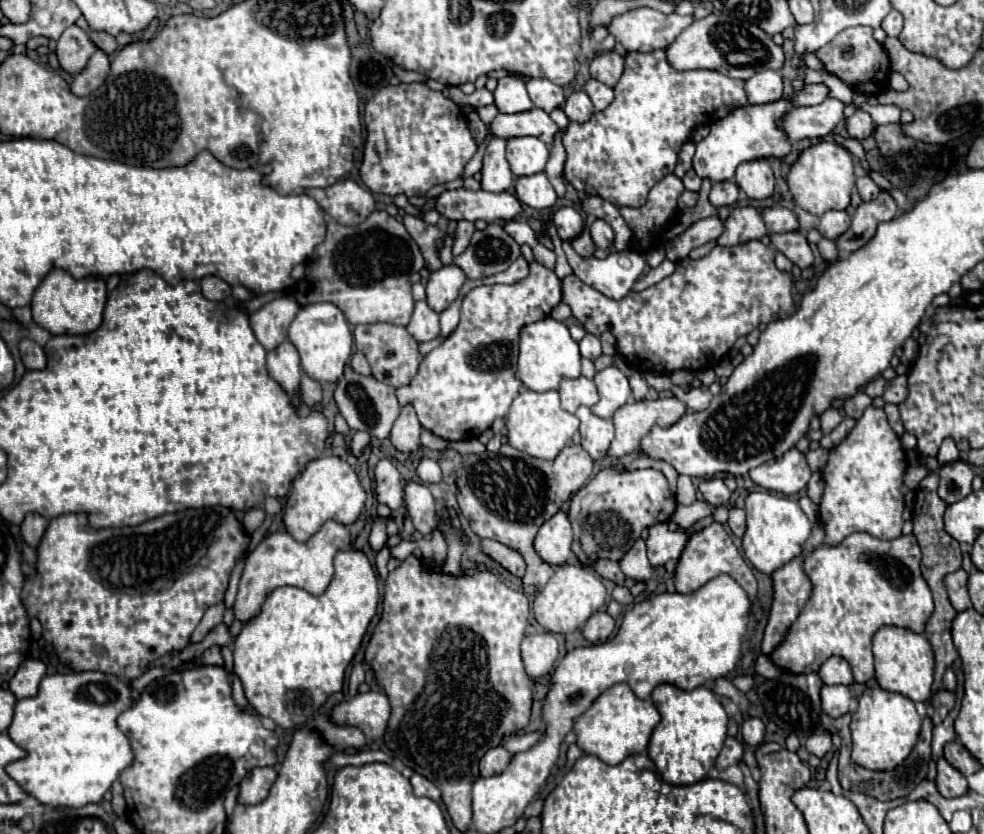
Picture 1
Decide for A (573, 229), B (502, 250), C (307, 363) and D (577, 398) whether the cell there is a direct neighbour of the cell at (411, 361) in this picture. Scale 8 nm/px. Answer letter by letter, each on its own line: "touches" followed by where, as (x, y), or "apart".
A: apart
B: apart
C: touches (353, 338)
D: apart

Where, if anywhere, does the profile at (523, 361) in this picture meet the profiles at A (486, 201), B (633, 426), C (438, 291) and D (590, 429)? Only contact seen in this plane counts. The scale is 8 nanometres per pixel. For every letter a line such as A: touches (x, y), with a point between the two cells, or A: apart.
A: apart
B: apart
C: apart
D: apart

